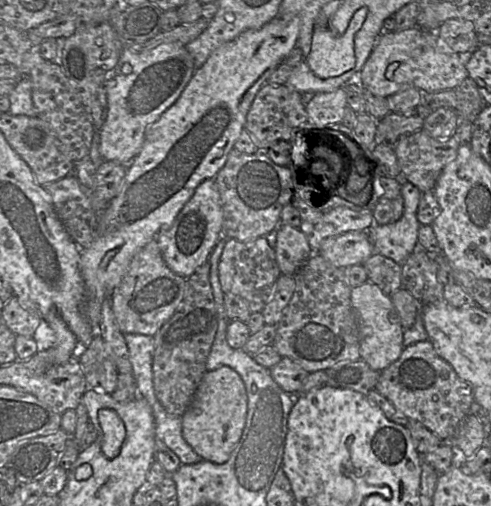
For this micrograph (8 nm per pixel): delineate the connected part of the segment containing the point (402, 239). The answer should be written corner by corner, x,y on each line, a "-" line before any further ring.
402,181
401,195
404,201
402,217
385,225
373,224
367,231
374,254
390,258
400,265
417,248
421,226
417,210
422,192
412,183

